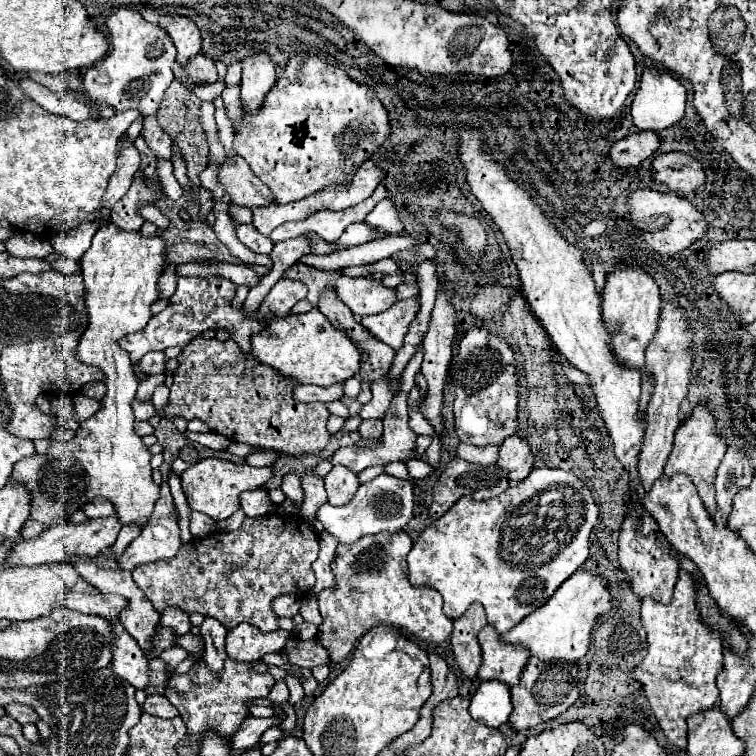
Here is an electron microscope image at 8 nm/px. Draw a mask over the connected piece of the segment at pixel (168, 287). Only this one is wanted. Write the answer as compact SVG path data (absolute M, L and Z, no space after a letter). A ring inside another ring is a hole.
M170 263L167 265L164 273L158 280L158 290L160 299L170 298L176 290L177 275L176 275L176 263Z

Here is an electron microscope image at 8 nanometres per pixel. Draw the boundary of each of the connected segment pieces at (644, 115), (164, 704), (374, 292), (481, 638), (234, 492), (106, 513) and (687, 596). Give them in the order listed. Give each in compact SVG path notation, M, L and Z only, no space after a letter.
M646 67L642 73L640 87L634 95L630 113L632 113L632 121L634 121L636 129L658 133L658 131L672 127L674 123L678 123L684 117L684 105L686 105L684 85L678 79L674 79L668 71L660 71L656 67Z
M148 695L142 709L150 715L158 715L158 717L164 717L164 719L178 715L178 709L168 701L166 695Z
M340 277L336 281L336 295L358 317L380 313L396 301L394 289L386 289L372 277Z
M488 625L478 633L478 643L482 647L482 665L476 677L480 681L498 679L508 687L516 685L520 681L520 671L530 657L528 651L524 651L522 647L500 643L498 633Z
M206 457L196 463L192 463L182 475L182 489L186 493L190 509L196 509L200 513L206 513L214 521L228 519L234 511L240 509L240 493L248 489L258 489L264 483L268 483L274 475L274 465L268 467L250 467L250 465L238 465L232 461L216 459L216 457Z
M94 499L94 501L90 501L90 503L84 505L84 513L90 519L96 519L96 517L112 517L112 515L116 515L116 507L108 499Z
M682 573L674 587L674 599L668 605L660 605L654 599L642 599L640 621L648 635L648 653L632 671L634 679L644 689L648 705L666 739L680 749L686 747L686 719L712 709L718 703L716 677L722 671L724 657L720 639L698 619L694 587L694 579L688 573Z

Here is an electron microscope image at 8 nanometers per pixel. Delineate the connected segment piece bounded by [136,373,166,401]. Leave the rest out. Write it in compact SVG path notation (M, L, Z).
M148 375L148 379L142 379L142 383L138 385L138 391L136 391L136 401L148 401L154 393L154 387L164 383L166 375Z

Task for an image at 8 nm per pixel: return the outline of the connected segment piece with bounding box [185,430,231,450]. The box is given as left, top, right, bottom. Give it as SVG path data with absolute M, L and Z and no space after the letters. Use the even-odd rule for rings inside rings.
M187 430L185 433L190 440L213 450L226 450L231 443L231 440L228 438L212 431L208 433L194 433Z

